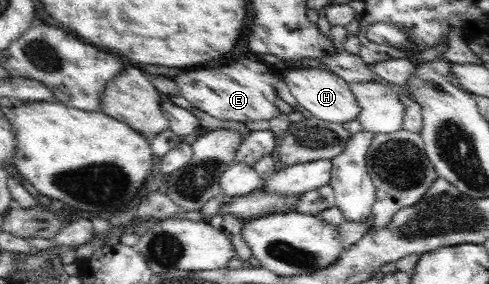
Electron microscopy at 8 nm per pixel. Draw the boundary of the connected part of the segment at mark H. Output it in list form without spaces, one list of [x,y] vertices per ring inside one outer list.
[[[302,66],[286,70],[282,76],[296,101],[304,109],[308,109],[314,118],[339,124],[356,119],[360,106],[349,88],[349,83],[337,73],[322,68]]]

